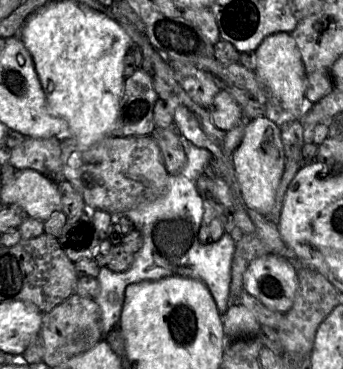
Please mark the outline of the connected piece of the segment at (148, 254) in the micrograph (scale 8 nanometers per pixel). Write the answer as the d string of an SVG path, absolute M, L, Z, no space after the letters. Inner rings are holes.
M183 136L181 140L187 154L183 170L177 175L168 174L167 187L161 196L143 202L124 213L143 238L143 246L135 255L133 264L121 273L113 272L107 267L101 267L99 270L99 293L95 302L101 309L102 339L119 323L125 289L132 283L157 281L170 276L196 279L206 285L221 315L229 307L231 263L235 251L231 233L224 233L219 241L206 245L198 238L204 207L203 200L196 190L196 180L203 174L203 168L212 154L207 149L188 142Z

